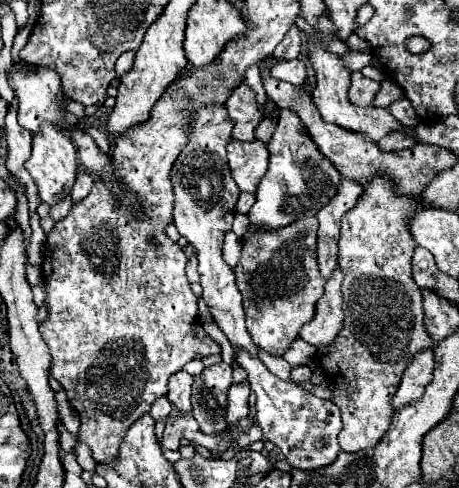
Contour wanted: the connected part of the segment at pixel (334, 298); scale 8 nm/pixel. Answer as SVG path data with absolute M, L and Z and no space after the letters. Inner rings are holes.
M337 266L333 270L333 278L329 278L325 284L325 294L315 306L313 320L307 322L299 332L299 336L305 342L313 346L321 346L321 344L333 342L335 336L339 334L341 324L343 324L341 282L343 282L343 274L341 274L341 268Z

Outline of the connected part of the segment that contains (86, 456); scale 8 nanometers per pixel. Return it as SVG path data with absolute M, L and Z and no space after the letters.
M84 443L76 446L77 462L83 470L95 472L97 462L92 458L89 447Z

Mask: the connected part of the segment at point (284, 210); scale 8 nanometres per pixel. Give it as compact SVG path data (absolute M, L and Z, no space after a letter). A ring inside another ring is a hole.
M281 110L281 118L269 142L269 170L257 188L257 202L247 218L255 230L277 230L301 218L315 216L335 194L339 186L339 172L307 136L305 124L293 110Z

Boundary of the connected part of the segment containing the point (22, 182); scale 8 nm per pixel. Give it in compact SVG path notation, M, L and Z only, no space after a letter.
M13 102L13 106L7 112L7 118L5 118L5 138L9 142L7 170L17 180L17 184L25 188L25 196L27 196L27 202L29 202L29 214L35 214L35 210L41 204L41 200L39 200L37 186L35 186L33 178L25 170L25 162L27 162L27 158L31 154L33 136L23 126L19 126L19 122L17 122L17 102Z

